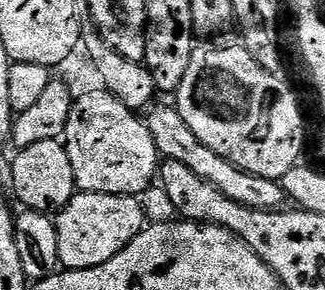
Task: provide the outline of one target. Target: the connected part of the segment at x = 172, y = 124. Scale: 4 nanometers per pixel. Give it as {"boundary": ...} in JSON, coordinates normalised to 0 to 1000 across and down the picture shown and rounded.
{"boundary":[[[532,355],[492,359],[465,369],[455,386],[462,403],[446,403],[443,414],[449,438],[462,445],[474,493],[486,500],[489,541],[538,552],[578,572],[578,586],[591,586],[591,600],[615,600],[615,614],[628,614],[628,628],[652,628],[652,641],[665,641],[720,697],[775,710],[788,724],[855,724],[883,700],[883,669],[858,624],[800,614],[788,600],[763,600],[751,586],[714,572],[714,559],[702,559],[702,545],[677,545],[677,531],[665,531],[665,517],[640,517],[640,503],[628,503],[628,490],[615,490],[615,476],[603,476],[603,462],[591,462],[591,448],[578,448],[578,421],[566,421],[566,407]]]}

